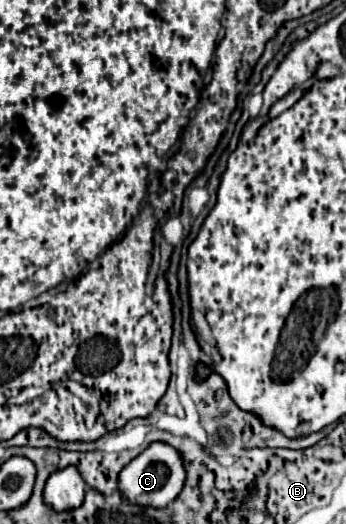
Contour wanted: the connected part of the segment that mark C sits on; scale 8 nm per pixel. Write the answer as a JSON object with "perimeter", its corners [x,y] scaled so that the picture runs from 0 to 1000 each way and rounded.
{"perimeter":[[[445,842],[434,845],[399,872],[387,872],[347,903],[341,926],[347,941],[364,956],[382,956],[387,964],[428,964],[428,968],[480,968],[491,964],[526,937],[538,918],[538,895],[532,880],[514,857],[503,857],[486,845]]]}

